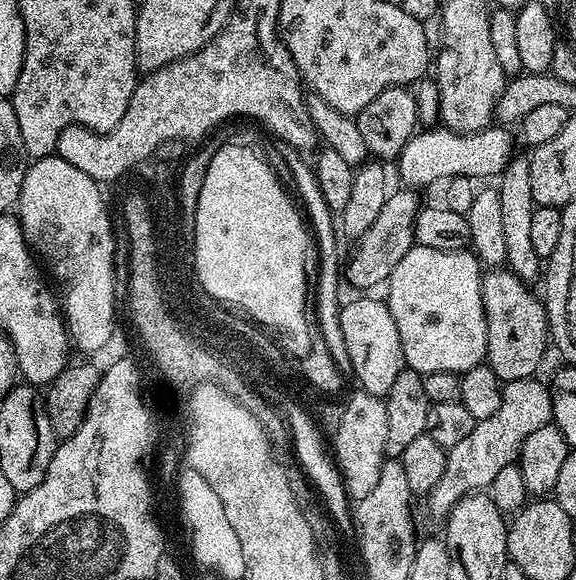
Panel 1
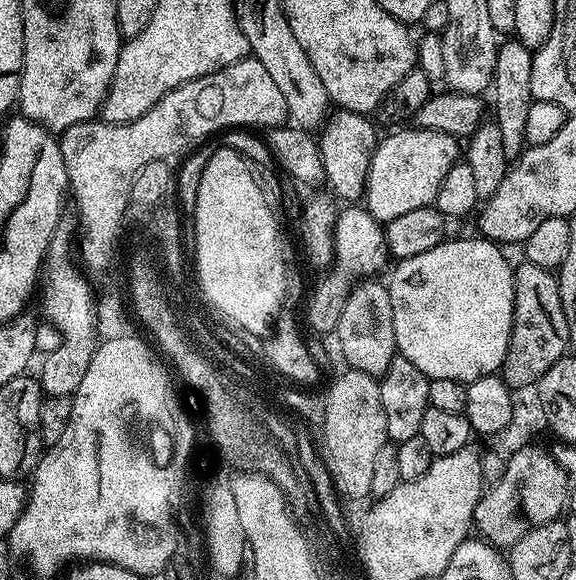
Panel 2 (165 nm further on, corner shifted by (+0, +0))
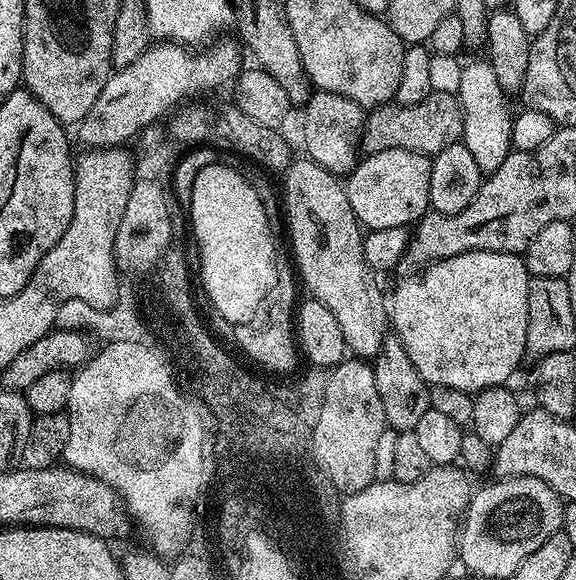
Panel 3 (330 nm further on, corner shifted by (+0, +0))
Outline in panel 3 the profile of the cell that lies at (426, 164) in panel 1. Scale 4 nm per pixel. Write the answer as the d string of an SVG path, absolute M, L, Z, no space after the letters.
M382 150L373 156L365 155L346 176L350 206L356 219L365 229L386 230L390 226L408 228L424 217L430 208L430 170L432 161L427 156L410 150Z

